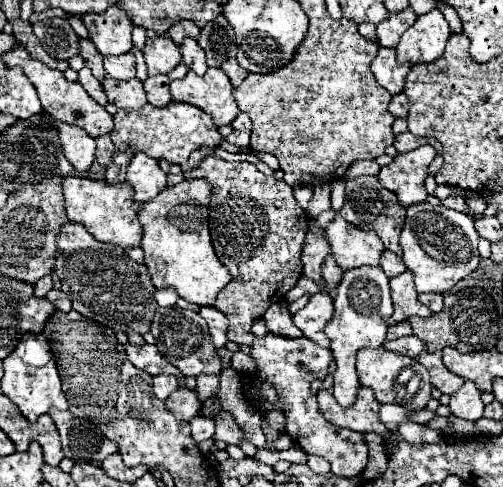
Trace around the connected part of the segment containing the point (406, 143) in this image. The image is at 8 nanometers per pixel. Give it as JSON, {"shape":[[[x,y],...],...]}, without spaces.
{"shape":[[[406,131],[406,133],[396,135],[394,147],[396,147],[398,153],[406,153],[406,151],[412,151],[412,149],[428,143],[428,141],[430,141],[430,137],[418,137],[418,135],[412,135],[410,131]]]}

